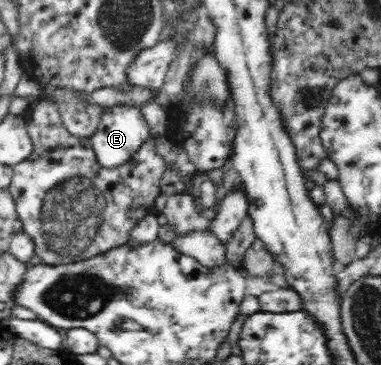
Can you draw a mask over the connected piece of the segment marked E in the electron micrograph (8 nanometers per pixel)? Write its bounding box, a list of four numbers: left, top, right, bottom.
[91,105,150,167]

